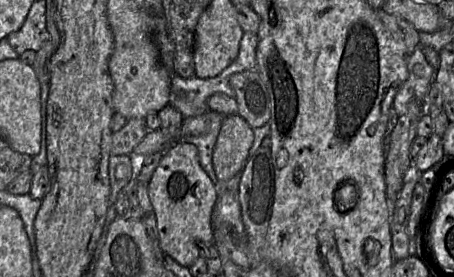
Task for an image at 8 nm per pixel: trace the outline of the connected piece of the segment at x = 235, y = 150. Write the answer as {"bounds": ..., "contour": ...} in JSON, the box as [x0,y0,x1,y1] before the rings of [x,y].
{"bounds":[213,114,254,183],"contour":[[[238,114],[226,116],[214,151],[213,166],[219,182],[227,183],[243,169],[250,157],[254,131]]]}

